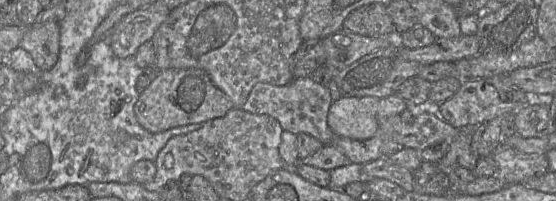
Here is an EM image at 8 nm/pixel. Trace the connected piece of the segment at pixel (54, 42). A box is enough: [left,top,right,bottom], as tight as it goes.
[19,21,60,71]

